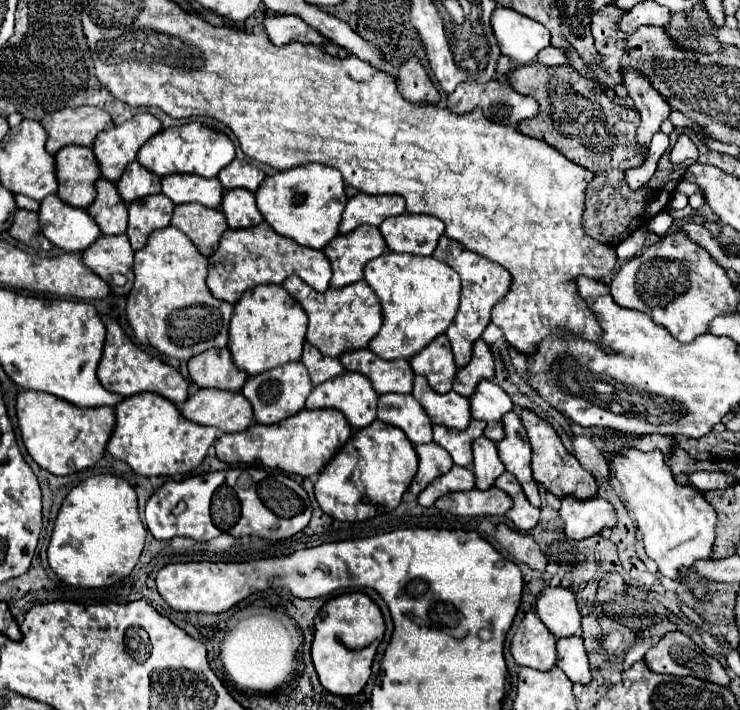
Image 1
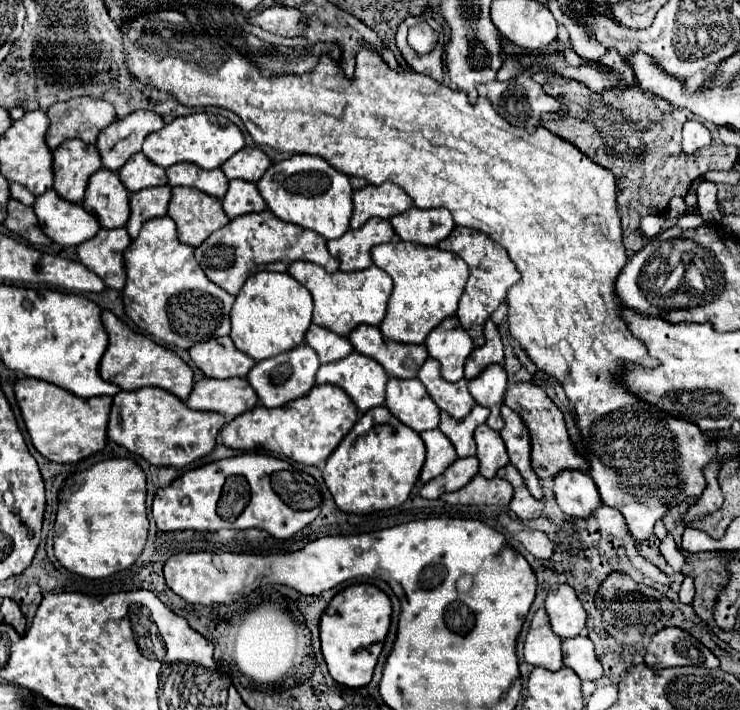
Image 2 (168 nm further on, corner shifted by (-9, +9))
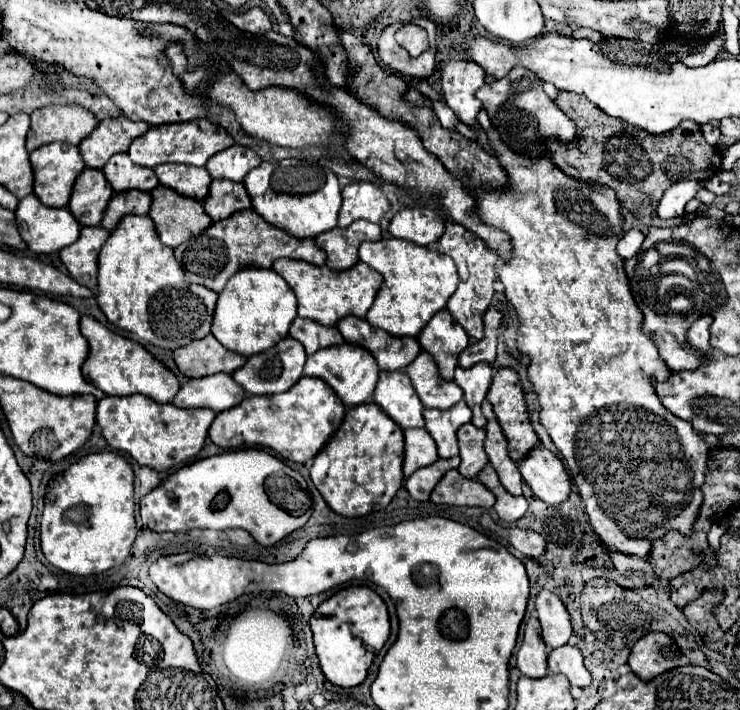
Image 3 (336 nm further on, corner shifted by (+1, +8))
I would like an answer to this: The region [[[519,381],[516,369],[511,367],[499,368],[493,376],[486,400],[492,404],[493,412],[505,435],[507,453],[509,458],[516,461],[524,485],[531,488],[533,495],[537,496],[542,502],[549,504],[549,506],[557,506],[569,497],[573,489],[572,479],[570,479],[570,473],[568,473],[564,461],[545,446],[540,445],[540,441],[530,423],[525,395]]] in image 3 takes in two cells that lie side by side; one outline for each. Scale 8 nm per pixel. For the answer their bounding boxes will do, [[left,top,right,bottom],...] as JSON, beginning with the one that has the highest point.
[[486,367,540,461],[516,446,573,506]]

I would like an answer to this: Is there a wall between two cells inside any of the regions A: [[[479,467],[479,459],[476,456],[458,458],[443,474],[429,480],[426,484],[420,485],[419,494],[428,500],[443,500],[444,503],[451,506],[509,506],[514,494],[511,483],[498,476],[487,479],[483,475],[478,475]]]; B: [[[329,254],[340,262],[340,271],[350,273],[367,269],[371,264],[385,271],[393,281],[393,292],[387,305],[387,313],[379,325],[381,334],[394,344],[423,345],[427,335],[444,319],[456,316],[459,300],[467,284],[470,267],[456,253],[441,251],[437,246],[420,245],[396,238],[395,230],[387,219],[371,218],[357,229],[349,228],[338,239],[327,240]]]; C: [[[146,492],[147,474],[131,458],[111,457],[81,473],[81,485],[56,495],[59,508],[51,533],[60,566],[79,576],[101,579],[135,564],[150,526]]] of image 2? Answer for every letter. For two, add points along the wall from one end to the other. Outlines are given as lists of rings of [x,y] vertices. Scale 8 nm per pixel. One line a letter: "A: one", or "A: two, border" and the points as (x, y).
A: two, border (477, 475), (463, 486), (445, 492), (440, 498)
B: two, border (396, 238), (376, 244), (370, 250), (372, 263)
C: one

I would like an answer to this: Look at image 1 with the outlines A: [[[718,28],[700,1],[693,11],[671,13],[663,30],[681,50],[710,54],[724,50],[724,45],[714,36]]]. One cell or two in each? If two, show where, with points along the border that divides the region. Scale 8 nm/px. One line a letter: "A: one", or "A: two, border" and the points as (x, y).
A: one

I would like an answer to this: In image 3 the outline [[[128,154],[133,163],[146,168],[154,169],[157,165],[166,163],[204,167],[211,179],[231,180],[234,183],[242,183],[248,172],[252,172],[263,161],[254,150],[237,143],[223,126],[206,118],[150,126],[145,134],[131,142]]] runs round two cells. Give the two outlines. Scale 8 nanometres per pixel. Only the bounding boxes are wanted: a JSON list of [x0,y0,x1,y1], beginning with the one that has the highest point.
[[128,118,236,169],[205,144,262,183]]

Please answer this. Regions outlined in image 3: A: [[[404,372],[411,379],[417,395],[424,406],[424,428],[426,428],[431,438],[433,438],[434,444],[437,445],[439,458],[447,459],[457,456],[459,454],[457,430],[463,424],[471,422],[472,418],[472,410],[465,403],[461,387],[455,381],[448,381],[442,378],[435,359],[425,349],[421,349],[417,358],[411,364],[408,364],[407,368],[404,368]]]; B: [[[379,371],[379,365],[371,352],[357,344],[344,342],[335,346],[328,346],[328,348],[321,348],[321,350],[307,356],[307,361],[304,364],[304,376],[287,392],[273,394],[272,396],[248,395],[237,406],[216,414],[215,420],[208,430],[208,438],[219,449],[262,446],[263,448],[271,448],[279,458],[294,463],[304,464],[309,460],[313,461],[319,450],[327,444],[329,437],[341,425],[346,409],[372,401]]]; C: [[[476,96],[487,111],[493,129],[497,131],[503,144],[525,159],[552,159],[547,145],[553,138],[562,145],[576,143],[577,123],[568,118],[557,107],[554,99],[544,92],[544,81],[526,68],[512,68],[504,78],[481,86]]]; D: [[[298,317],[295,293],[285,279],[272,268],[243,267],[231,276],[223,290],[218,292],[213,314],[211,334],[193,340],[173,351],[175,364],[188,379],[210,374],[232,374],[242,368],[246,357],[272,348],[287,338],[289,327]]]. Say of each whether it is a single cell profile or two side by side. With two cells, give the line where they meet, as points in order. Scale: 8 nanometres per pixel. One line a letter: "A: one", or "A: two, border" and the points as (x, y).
A: two, border (463, 399), (459, 399), (445, 409), (424, 408)
B: two, border (304, 375), (320, 377), (336, 393), (346, 408)
C: one
D: two, border (210, 334), (228, 349), (246, 356)

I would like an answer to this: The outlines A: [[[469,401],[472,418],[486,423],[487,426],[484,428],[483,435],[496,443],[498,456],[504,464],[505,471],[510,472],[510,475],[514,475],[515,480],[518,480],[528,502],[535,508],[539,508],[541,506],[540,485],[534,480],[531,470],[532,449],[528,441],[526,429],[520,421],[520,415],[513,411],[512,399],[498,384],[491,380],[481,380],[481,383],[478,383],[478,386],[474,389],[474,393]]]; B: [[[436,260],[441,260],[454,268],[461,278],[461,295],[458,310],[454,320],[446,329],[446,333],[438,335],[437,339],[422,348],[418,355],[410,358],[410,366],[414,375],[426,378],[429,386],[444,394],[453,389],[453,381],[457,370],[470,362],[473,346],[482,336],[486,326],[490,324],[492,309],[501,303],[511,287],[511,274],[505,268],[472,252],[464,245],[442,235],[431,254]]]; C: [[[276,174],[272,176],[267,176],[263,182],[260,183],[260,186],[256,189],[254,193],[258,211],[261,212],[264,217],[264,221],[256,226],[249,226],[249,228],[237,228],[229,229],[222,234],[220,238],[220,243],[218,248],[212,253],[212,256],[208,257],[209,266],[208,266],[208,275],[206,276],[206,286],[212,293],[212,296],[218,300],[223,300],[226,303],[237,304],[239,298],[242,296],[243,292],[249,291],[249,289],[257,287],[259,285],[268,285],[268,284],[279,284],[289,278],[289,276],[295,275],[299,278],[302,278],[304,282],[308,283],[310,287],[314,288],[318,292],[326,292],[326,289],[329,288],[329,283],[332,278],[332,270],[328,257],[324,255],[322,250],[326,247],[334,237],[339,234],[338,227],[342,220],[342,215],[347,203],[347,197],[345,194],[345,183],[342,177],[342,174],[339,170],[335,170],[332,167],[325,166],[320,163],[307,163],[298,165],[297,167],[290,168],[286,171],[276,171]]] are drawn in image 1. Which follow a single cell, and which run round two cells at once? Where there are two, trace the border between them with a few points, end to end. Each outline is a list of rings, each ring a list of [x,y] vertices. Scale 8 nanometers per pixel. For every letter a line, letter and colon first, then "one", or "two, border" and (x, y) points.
A: two, border (512, 411), (508, 411), (501, 418), (503, 436), (496, 443)
B: two, border (445, 333), (451, 351), (458, 369)
C: two, border (264, 221), (277, 233), (291, 238), (303, 246), (321, 250)

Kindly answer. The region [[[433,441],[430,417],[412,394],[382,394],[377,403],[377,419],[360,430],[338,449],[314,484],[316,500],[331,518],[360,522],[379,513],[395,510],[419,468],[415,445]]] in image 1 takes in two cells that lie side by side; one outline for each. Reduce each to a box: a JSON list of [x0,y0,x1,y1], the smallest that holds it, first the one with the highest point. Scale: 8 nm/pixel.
[[377,394,433,444],[313,419,418,522]]

